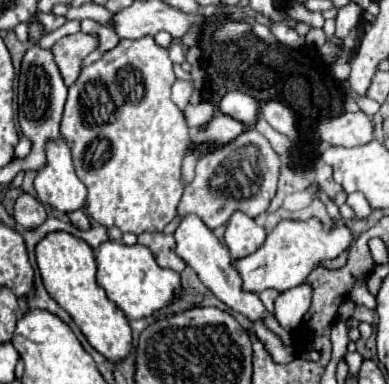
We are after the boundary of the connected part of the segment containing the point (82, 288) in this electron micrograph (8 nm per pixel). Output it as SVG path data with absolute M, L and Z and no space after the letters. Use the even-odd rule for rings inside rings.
M67 231L47 233L35 247L37 265L41 271L47 293L73 317L87 341L109 361L121 361L131 349L131 327L125 313L107 299L105 291L95 281L95 255L93 249L79 237Z

